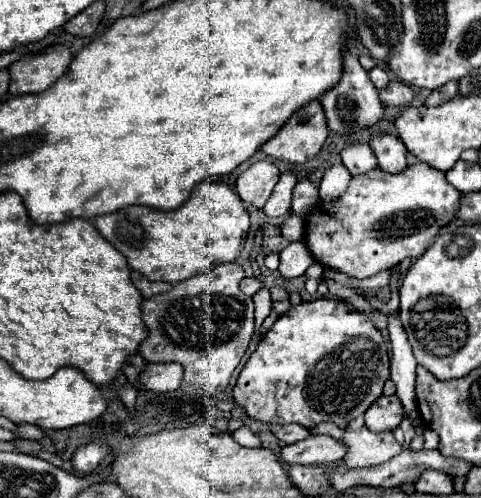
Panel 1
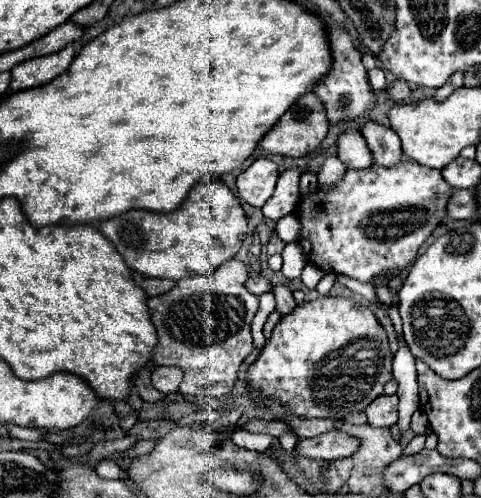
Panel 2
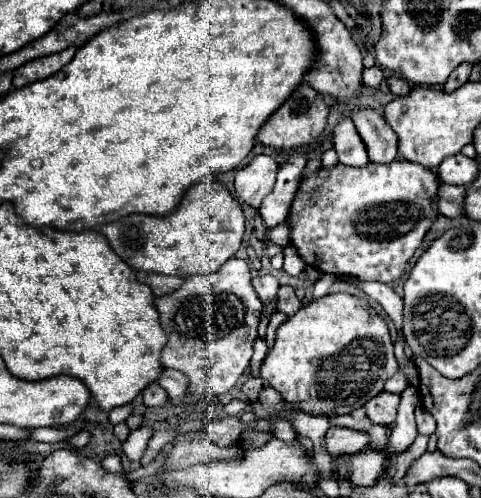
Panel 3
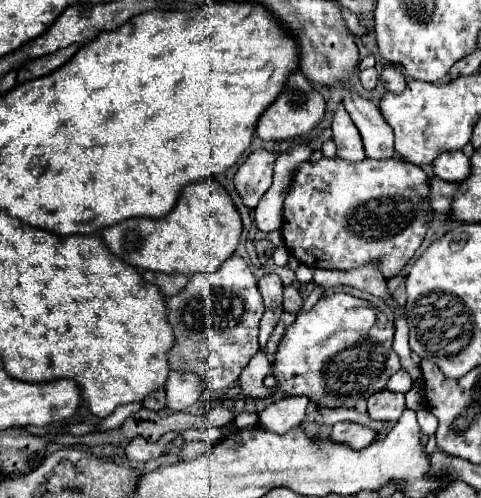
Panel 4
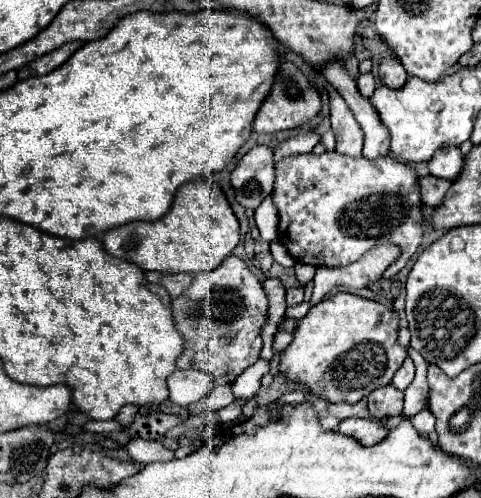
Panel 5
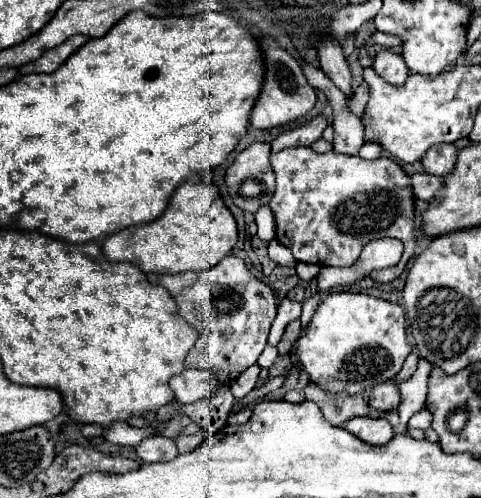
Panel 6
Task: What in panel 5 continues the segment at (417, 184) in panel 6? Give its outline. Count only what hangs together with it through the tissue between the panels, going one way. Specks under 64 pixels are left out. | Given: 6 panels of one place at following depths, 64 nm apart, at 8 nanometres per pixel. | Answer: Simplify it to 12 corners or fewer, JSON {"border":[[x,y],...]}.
{"border":[[420,178],[422,200],[438,208],[452,186],[450,180]]}

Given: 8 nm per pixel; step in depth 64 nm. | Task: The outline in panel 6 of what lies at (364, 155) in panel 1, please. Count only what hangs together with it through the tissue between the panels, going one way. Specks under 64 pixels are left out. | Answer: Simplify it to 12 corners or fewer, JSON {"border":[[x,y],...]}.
{"border":[[310,64],[304,74],[332,108],[334,152],[356,156],[364,144],[360,116],[348,98]]}

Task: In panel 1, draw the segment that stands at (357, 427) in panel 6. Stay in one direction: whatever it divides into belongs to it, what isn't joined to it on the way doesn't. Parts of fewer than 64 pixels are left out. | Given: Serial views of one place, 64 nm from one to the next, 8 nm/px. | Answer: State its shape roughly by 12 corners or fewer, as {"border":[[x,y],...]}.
{"border":[[310,436],[280,450],[288,466],[338,462],[344,444]]}

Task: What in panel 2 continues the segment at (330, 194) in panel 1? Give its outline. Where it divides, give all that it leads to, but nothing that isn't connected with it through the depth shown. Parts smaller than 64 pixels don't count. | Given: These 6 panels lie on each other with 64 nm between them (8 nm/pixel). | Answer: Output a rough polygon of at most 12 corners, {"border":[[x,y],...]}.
{"border":[[336,156],[320,168],[318,186],[332,190],[342,182],[346,166]]}

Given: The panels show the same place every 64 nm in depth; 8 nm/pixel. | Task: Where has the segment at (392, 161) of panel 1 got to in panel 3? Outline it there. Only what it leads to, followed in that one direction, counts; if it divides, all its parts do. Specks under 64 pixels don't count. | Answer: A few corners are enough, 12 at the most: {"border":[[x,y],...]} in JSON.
{"border":[[362,108],[352,120],[370,162],[398,158],[398,136],[382,116]]}

